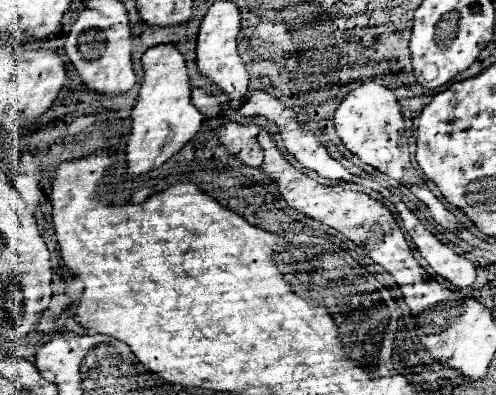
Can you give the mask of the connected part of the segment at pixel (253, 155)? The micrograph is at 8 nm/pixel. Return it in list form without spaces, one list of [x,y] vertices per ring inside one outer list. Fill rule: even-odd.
[[[226,121],[226,125],[222,125],[218,129],[220,135],[220,145],[224,145],[228,149],[228,155],[238,157],[240,163],[248,165],[248,167],[260,167],[262,165],[262,157],[264,151],[260,149],[256,137],[258,137],[260,127],[250,121],[250,123],[236,123],[236,121]]]

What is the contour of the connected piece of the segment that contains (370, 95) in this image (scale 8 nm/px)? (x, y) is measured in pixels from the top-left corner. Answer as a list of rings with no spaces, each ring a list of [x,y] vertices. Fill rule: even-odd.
[[[374,81],[358,85],[338,105],[338,109],[334,113],[334,127],[336,127],[340,141],[346,145],[346,149],[352,155],[356,155],[362,163],[396,179],[400,185],[410,187],[410,191],[430,209],[434,221],[438,221],[442,227],[446,227],[446,221],[456,221],[456,217],[432,195],[432,191],[428,189],[426,183],[414,185],[414,183],[408,183],[408,179],[406,179],[406,171],[412,169],[412,161],[410,161],[408,143],[398,143],[398,141],[406,139],[406,131],[404,131],[404,117],[400,113],[400,105],[394,97],[394,91],[382,87],[380,83],[374,83]]]

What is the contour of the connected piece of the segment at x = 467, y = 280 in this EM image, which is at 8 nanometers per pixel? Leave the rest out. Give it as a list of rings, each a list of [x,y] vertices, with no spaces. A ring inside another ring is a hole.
[[[390,197],[390,201],[394,203],[398,217],[402,219],[408,235],[412,237],[414,247],[424,257],[424,261],[432,267],[432,271],[438,277],[450,281],[456,289],[470,287],[476,281],[474,263],[468,261],[464,255],[454,253],[448,245],[442,245],[428,229],[424,229],[424,225],[416,219],[412,211],[408,211],[408,207],[400,199]]]

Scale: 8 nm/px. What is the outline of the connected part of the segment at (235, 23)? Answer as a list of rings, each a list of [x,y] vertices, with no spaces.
[[[216,1],[202,19],[196,45],[196,65],[200,75],[208,77],[214,87],[218,87],[222,93],[228,95],[230,109],[240,109],[240,105],[244,103],[244,95],[248,91],[248,71],[246,65],[240,61],[236,43],[236,35],[240,33],[240,23],[242,23],[240,15],[242,13],[232,1]]]

